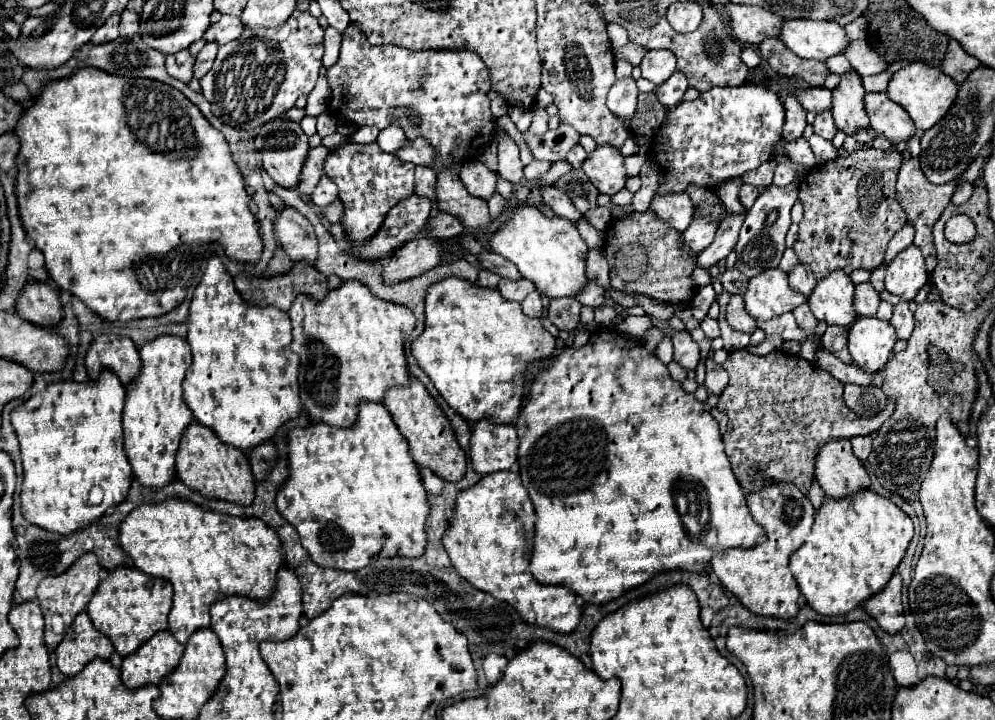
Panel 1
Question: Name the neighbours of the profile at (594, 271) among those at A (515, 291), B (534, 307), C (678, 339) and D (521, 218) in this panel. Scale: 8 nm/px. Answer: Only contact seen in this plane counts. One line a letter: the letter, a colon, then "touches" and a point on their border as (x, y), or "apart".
A: apart
B: apart
C: apart
D: touches (585, 264)

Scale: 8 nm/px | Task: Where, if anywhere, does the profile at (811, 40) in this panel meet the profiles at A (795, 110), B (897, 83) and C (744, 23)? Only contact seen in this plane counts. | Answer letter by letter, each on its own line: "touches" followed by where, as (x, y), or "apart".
A: apart
B: apart
C: touches (780, 28)

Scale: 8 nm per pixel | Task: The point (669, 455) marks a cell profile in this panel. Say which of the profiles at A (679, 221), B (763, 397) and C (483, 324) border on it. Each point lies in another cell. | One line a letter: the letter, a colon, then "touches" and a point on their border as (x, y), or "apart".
A: apart
B: touches (731, 465)
C: touches (526, 382)

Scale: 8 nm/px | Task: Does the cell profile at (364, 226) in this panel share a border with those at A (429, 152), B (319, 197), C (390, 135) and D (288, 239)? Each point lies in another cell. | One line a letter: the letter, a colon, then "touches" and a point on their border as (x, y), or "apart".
A: touches (404, 160)
B: touches (335, 184)
C: touches (384, 150)
D: apart

